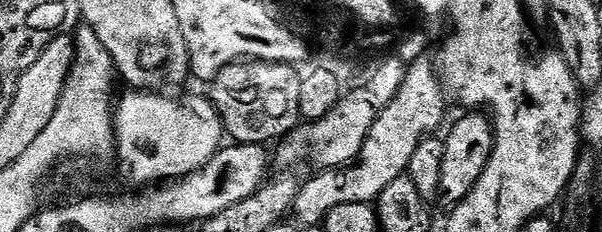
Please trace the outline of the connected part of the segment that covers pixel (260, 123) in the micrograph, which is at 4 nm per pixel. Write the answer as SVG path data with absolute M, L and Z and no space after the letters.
M248 61L227 65L209 82L209 100L220 121L224 134L240 145L261 145L278 142L298 129L299 99L303 77L294 65L277 65L274 61Z

